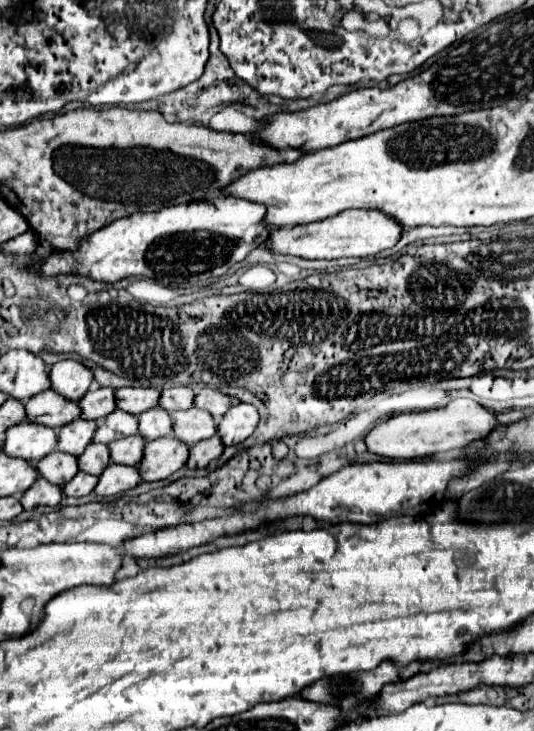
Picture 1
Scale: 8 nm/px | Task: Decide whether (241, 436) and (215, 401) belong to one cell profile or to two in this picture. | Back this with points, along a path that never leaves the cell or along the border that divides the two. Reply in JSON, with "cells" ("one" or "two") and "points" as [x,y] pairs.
{"cells":"two","points":[[217,420],[220,420],[225,415],[225,412],[227,412],[227,410],[229,410],[231,406],[236,405],[237,402]]}

